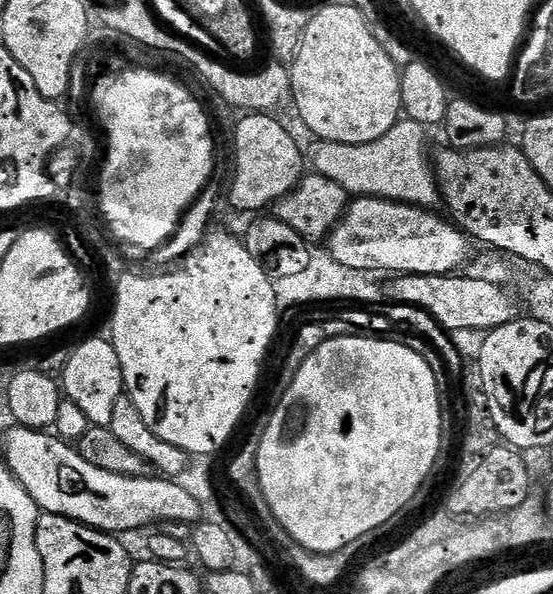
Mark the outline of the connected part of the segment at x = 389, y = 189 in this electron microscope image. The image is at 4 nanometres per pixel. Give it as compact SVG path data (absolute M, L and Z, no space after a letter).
M399 118L384 137L360 145L319 142L313 148L314 167L317 174L336 181L354 197L391 199L393 203L410 203L413 207L433 208L439 202L439 187L432 170L431 160L426 159L427 132L419 123Z

